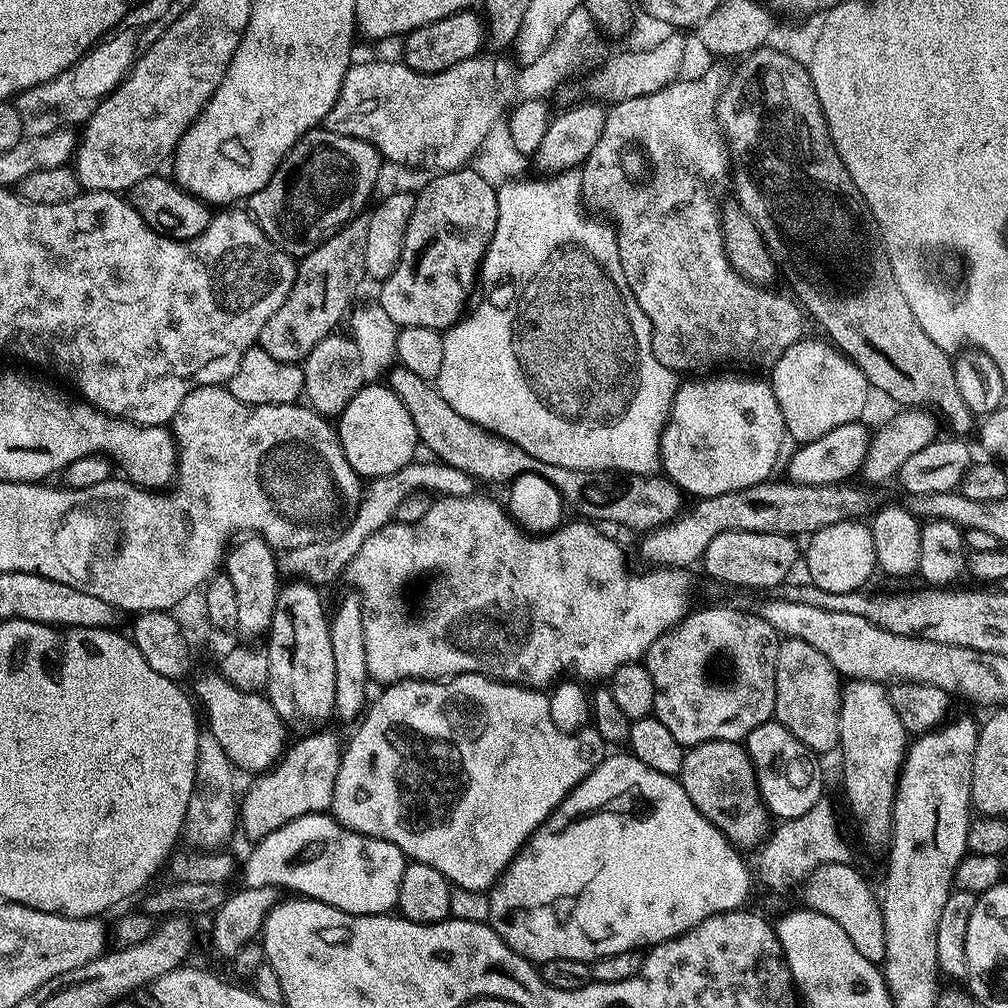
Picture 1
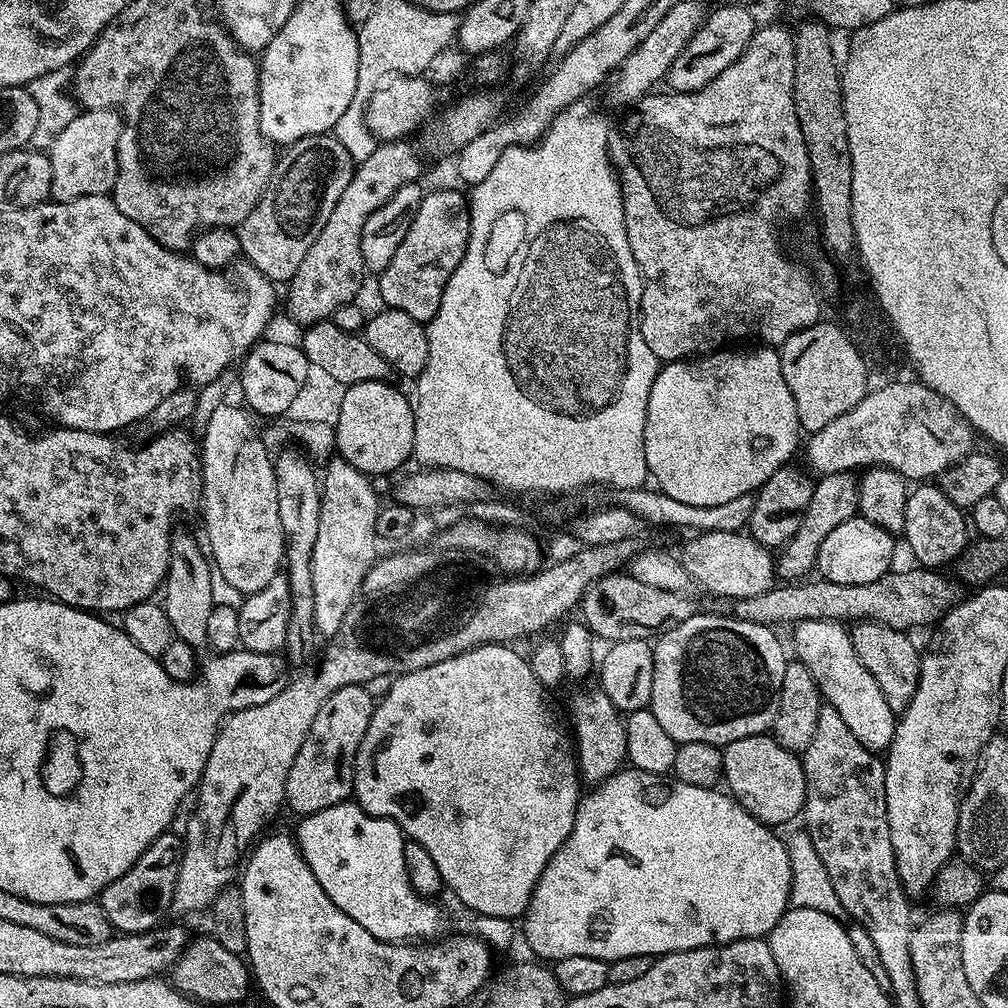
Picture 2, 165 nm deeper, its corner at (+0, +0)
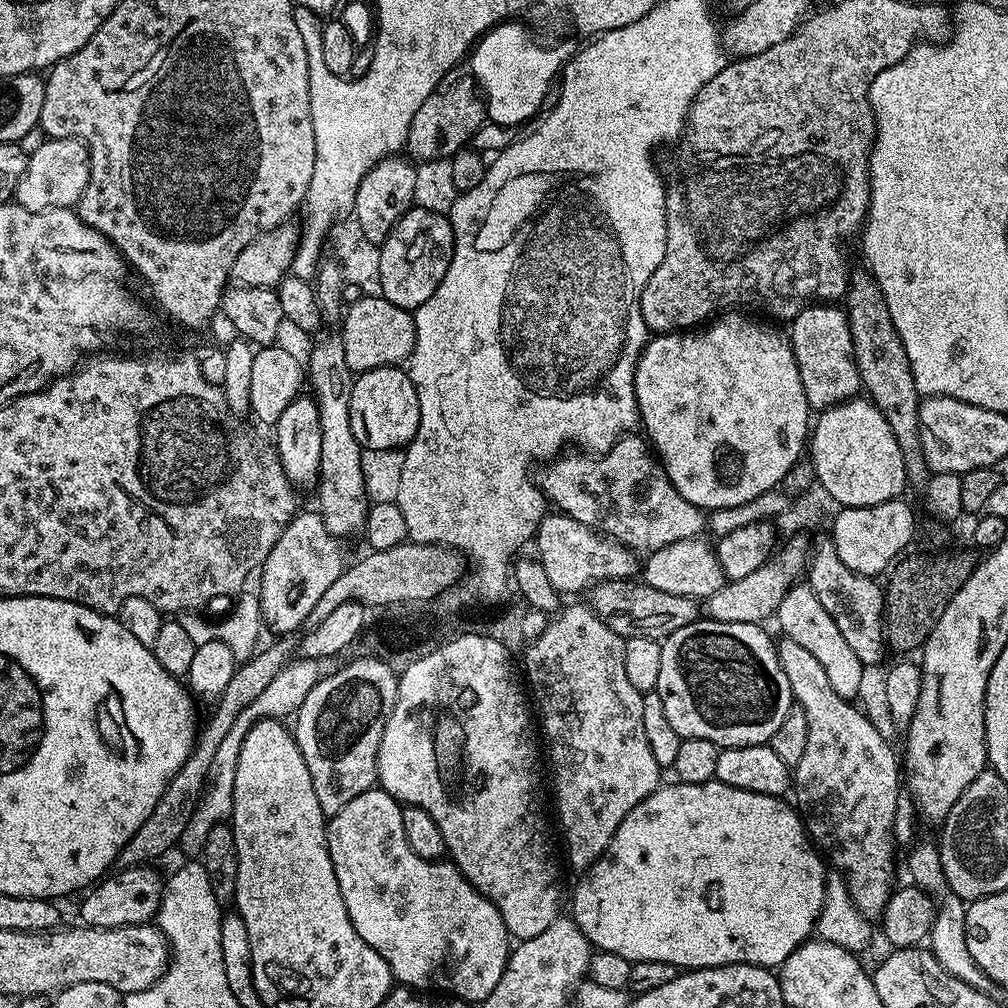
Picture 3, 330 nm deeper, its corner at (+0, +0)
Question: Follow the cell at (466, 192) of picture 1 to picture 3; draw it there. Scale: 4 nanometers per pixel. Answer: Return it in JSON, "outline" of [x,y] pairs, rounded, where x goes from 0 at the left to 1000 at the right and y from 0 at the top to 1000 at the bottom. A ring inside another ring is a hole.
{"outline":[[[410,204],[387,228],[381,241],[376,243],[376,248],[378,252],[378,294],[391,300],[391,304],[411,308],[419,304],[419,300],[425,299],[427,292],[431,292],[431,288],[435,288],[446,264],[446,256],[450,248],[450,228],[447,217],[441,211]]]}

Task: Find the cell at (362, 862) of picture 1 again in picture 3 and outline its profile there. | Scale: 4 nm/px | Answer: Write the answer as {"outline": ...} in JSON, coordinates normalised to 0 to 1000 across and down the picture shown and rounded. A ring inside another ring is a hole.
{"outline":[[[371,780],[366,786],[355,788],[355,792],[351,792],[351,796],[343,796],[343,800],[339,800],[339,804],[335,804],[335,808],[331,808],[324,814],[324,819],[327,855],[331,859],[331,867],[335,871],[335,879],[339,883],[339,895],[343,895],[347,915],[351,915],[351,923],[355,923],[355,927],[359,927],[359,931],[363,931],[365,938],[371,942],[375,942],[375,946],[379,946],[379,950],[383,950],[389,963],[390,973],[394,977],[410,982],[432,982],[437,986],[447,986],[451,991],[463,992],[468,998],[475,997],[476,993],[481,992],[486,986],[486,982],[490,982],[490,978],[494,978],[494,970],[498,970],[504,957],[506,930],[498,915],[498,907],[494,907],[491,899],[452,862],[451,857],[443,852],[420,853],[415,851],[415,847],[411,847],[411,843],[407,843],[407,835],[403,835],[403,826],[399,824],[397,795],[389,791],[386,786],[382,786],[380,782]]]}

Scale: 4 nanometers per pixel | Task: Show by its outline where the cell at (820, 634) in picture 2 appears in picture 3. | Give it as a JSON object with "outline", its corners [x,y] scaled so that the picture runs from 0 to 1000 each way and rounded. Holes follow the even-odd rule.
{"outline":[[[791,577],[786,580],[776,593],[768,615],[774,618],[777,630],[781,634],[792,637],[792,641],[798,642],[801,647],[808,649],[808,653],[812,653],[815,665],[819,665],[823,681],[827,681],[832,690],[843,695],[850,693],[858,659],[853,656],[851,649],[847,649],[847,645],[843,645],[839,633],[835,633],[835,625],[831,625],[831,617],[827,617],[823,609],[819,609],[815,597],[812,597],[808,585],[803,583],[801,578]]]}

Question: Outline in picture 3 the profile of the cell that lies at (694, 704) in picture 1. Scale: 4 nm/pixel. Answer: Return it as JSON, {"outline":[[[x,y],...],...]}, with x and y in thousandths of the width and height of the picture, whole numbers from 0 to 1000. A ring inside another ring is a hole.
{"outline":[[[691,613],[687,619],[677,621],[669,625],[664,631],[658,633],[655,644],[657,645],[657,662],[653,668],[651,687],[657,692],[657,701],[661,703],[661,713],[669,724],[680,734],[685,732],[700,732],[700,736],[708,736],[711,742],[731,742],[732,740],[748,740],[749,738],[762,738],[766,729],[776,720],[780,708],[788,700],[784,677],[776,665],[776,657],[770,648],[770,639],[760,628],[757,627],[754,619],[741,619],[740,617],[712,617],[701,613]]]}

